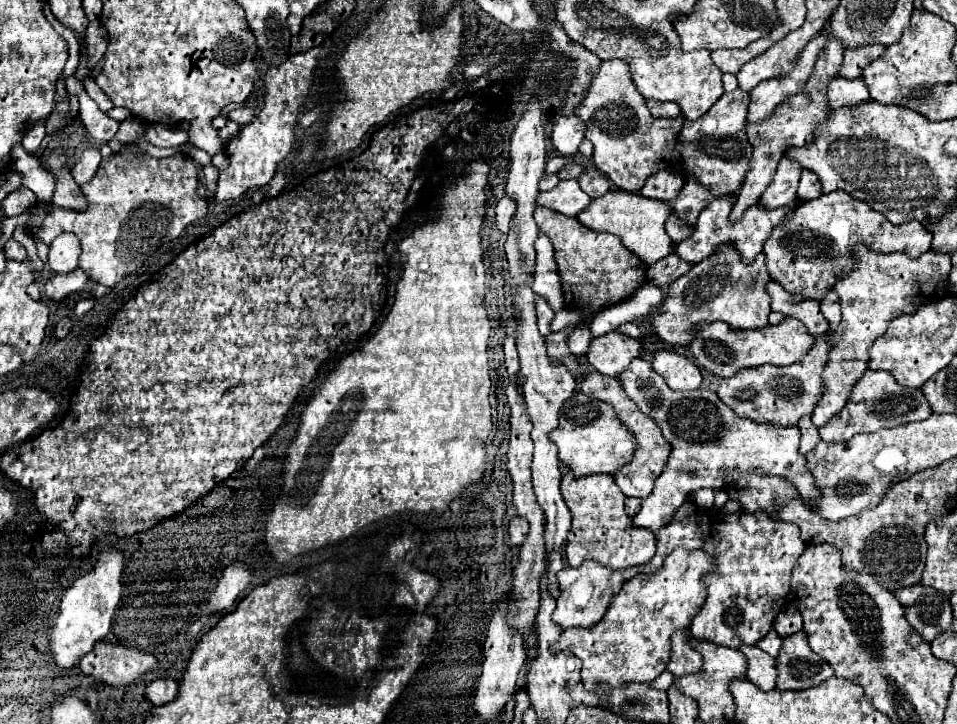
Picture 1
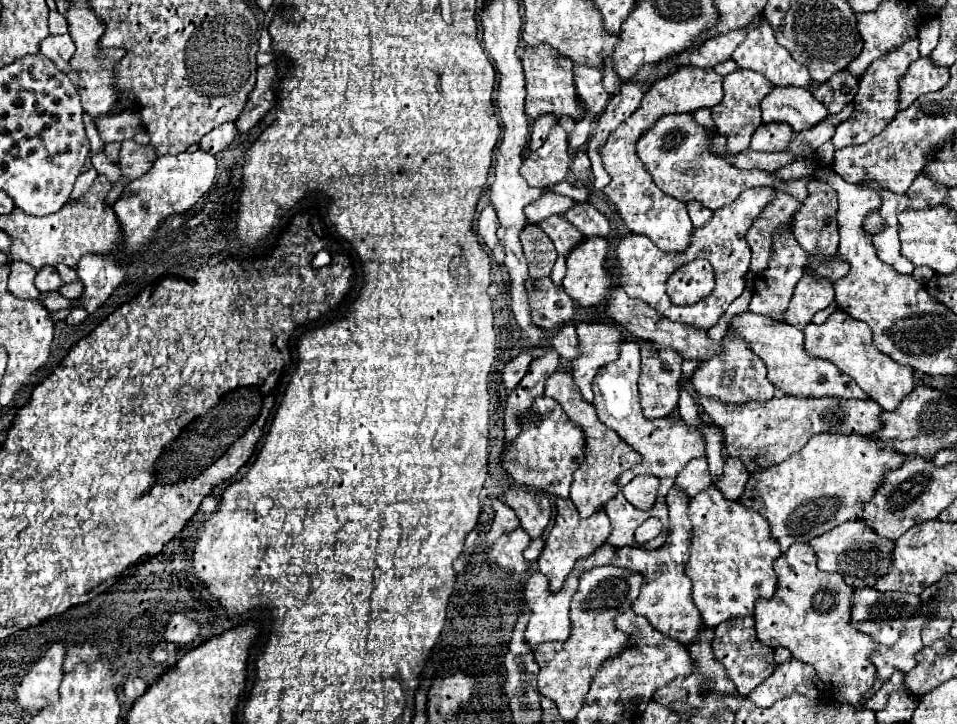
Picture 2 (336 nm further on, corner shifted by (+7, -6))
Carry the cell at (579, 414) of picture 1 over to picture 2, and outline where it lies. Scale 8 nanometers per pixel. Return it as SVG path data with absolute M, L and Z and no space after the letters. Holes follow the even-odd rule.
M541 396L531 406L529 414L521 418L521 434L513 440L509 448L503 448L501 462L515 482L551 492L561 498L569 498L569 488L573 484L573 470L577 470L583 458L585 458L583 430L567 418L557 400Z

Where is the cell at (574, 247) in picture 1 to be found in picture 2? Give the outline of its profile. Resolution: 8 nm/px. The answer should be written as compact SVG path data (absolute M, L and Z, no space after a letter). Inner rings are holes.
M565 216L545 218L537 226L553 240L559 256L569 256L583 242L583 234Z

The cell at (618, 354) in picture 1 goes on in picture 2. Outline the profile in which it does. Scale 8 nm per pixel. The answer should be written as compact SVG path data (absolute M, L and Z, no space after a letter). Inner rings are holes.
M567 324L563 326L551 340L549 344L559 352L561 358L565 360L575 360L581 356L581 348L579 348L579 342L577 342L577 332L575 332L575 326L573 324Z

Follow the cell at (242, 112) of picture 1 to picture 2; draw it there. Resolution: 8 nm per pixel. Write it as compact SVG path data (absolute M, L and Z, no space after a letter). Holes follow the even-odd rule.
M225 122L225 124L213 128L209 134L205 134L205 138L201 138L201 142L199 142L199 148L207 150L211 154L217 154L217 152L225 150L233 142L235 136L237 136L235 122Z

